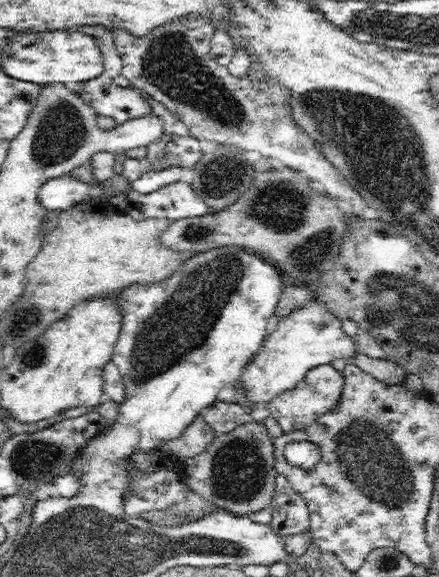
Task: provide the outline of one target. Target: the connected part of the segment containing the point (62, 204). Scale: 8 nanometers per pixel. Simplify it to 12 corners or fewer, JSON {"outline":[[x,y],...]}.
{"outline":[[69,173],[45,183],[38,200],[46,211],[69,210],[106,189]]}

